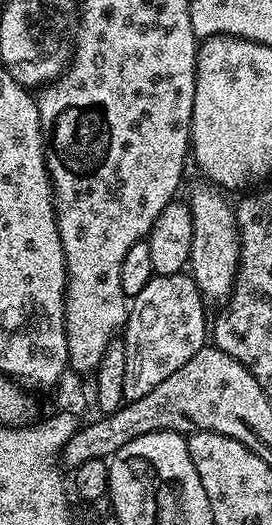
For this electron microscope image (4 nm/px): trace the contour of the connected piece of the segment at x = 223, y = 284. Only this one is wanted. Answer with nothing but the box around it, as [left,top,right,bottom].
[189,187,239,301]

